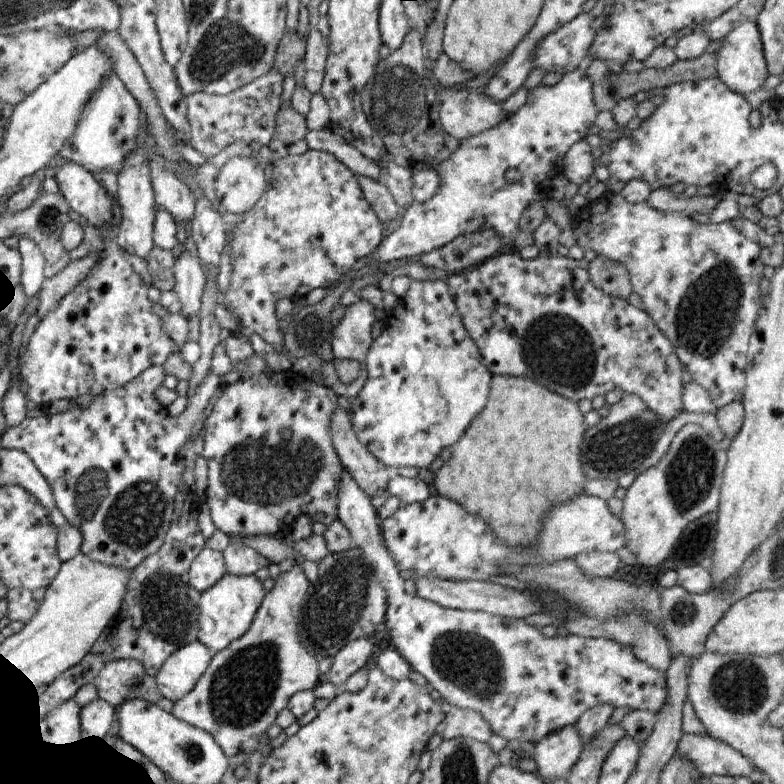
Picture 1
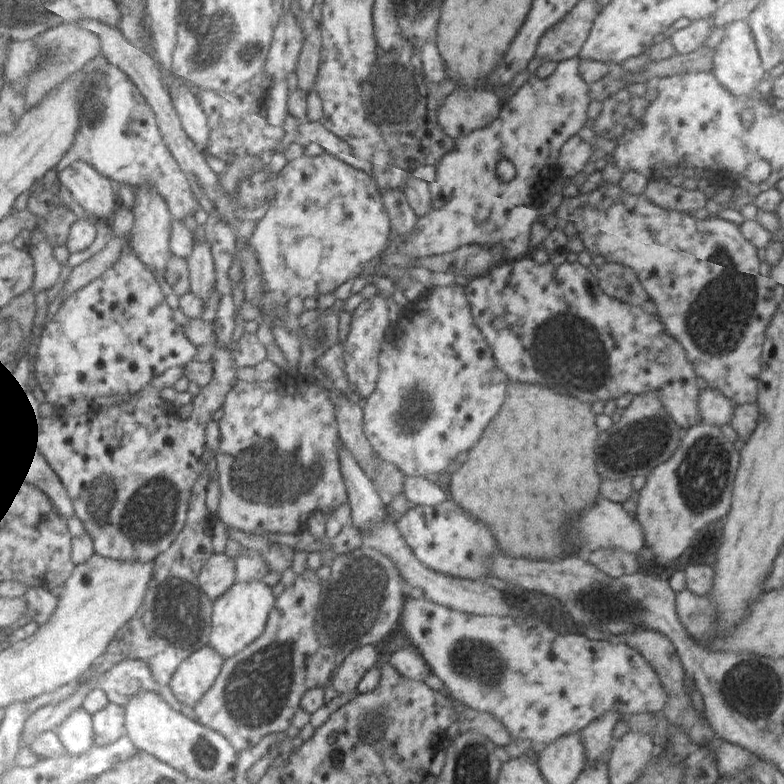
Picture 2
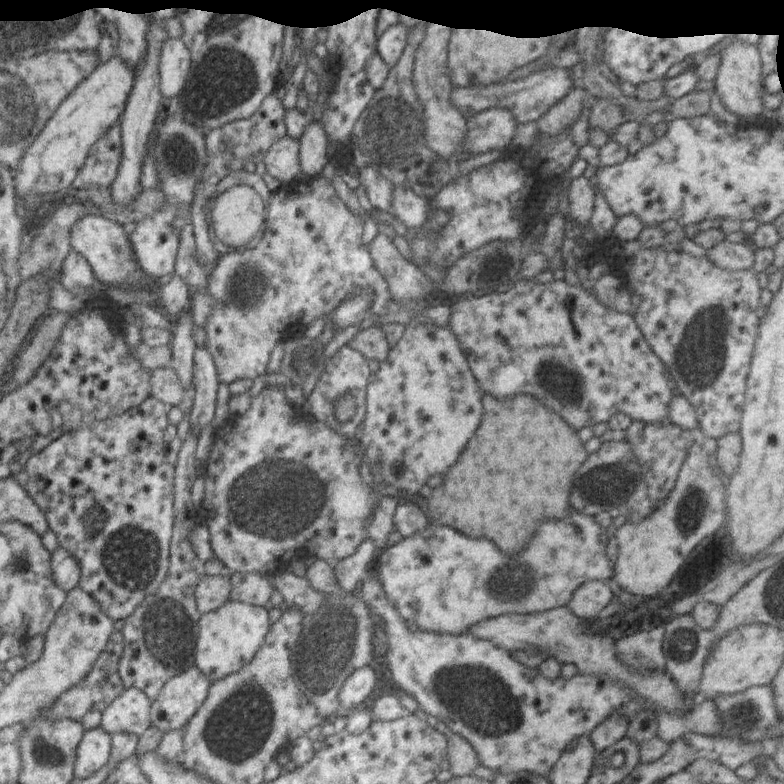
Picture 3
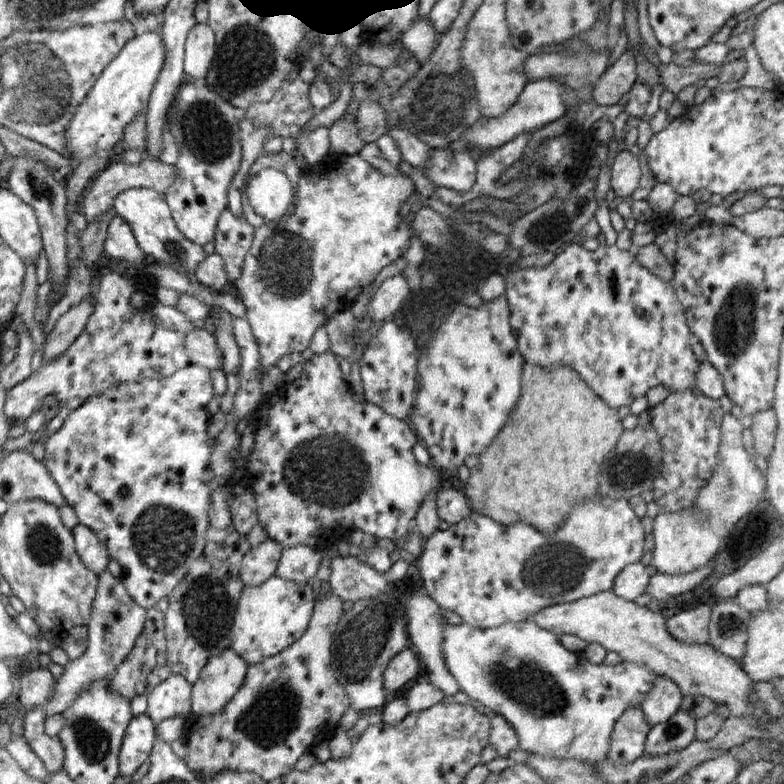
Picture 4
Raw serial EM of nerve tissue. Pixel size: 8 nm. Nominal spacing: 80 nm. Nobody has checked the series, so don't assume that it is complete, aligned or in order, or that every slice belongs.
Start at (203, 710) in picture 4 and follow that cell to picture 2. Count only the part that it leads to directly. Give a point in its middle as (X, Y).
(197, 676)

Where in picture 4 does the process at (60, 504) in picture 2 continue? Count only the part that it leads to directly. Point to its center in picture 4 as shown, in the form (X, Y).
(17, 478)

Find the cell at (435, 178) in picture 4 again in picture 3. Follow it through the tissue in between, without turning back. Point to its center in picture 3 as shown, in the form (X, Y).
(413, 210)

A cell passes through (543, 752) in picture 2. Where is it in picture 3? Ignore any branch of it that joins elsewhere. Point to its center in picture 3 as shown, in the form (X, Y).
(574, 768)

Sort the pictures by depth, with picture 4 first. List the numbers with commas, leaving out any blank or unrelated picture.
4, 3, 1, 2

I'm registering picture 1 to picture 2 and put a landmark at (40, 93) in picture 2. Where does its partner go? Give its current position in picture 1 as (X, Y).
(31, 89)

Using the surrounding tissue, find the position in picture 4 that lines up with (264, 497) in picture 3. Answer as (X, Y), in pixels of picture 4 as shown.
(320, 468)

